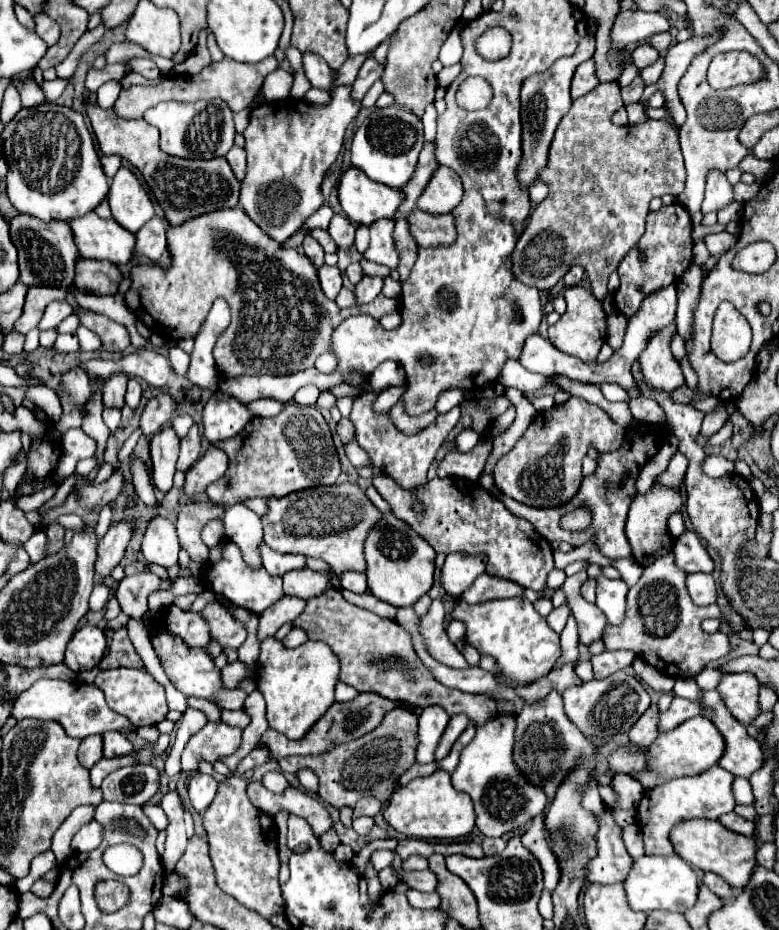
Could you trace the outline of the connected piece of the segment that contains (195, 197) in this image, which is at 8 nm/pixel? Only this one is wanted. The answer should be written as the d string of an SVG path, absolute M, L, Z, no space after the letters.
M88 106L88 118L92 122L98 146L102 154L118 154L128 164L140 170L146 184L150 186L154 198L164 210L164 216L170 226L182 226L188 218L196 218L214 210L222 208L236 208L240 182L230 170L226 158L212 158L212 160L184 160L176 156L168 156L160 150L160 134L154 126L144 120L122 120L116 118L112 110L102 110L100 106Z

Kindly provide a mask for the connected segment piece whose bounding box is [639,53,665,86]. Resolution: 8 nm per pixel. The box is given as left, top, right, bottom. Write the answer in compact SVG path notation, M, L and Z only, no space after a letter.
M661 53L661 56L654 64L642 69L639 72L639 75L642 77L645 86L657 82L657 80L660 78L662 70L664 68L664 58L665 53Z

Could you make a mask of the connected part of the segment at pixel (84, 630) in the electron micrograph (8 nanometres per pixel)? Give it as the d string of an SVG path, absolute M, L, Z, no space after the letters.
M86 624L80 630L76 630L72 640L68 642L66 654L64 654L64 664L72 672L92 670L100 662L104 650L106 650L104 632L96 626Z

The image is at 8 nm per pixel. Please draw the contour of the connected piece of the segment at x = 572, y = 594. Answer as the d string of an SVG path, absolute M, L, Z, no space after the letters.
M574 576L568 578L568 606L578 622L578 632L580 632L580 642L590 644L598 638L602 638L602 628L604 628L604 618L600 618L600 609L596 604L589 603L580 598L580 594L574 590Z

